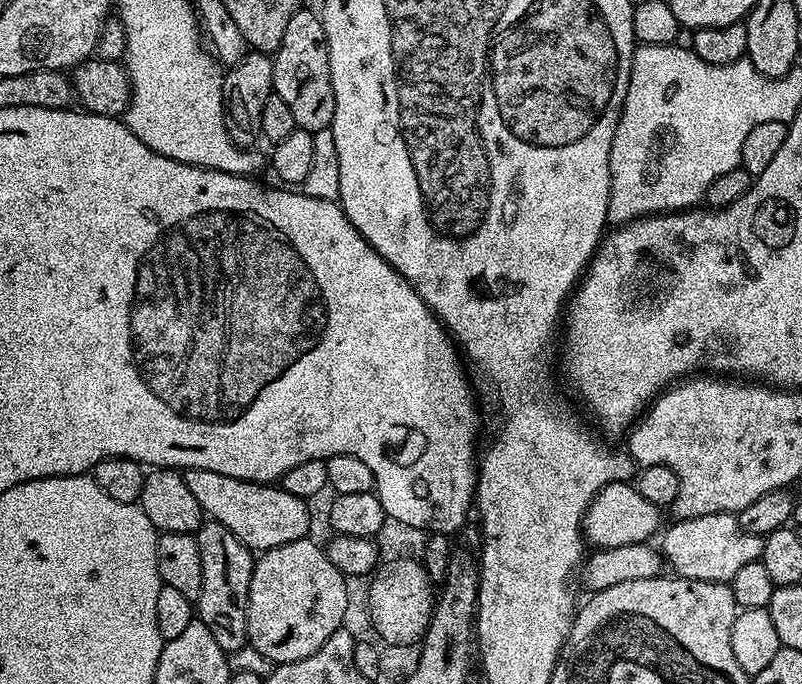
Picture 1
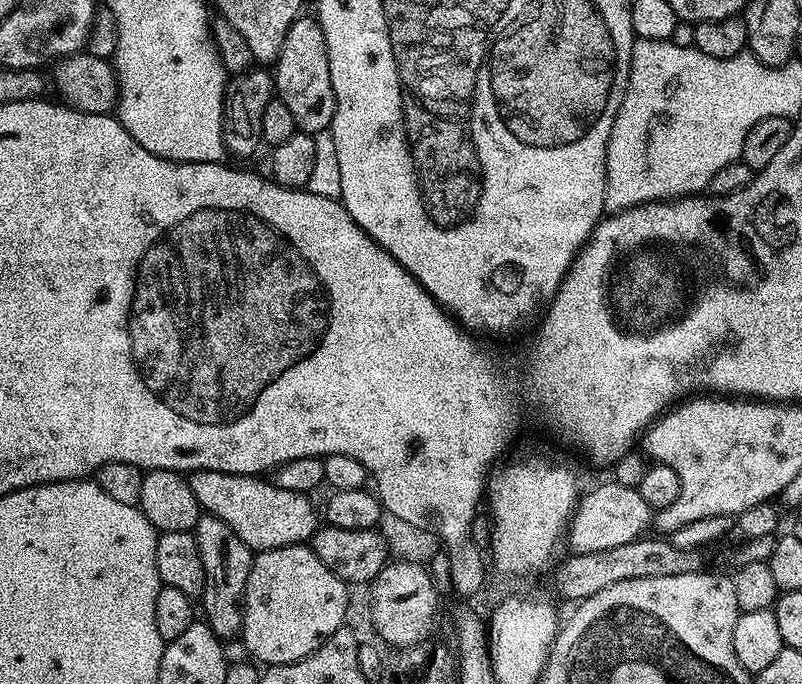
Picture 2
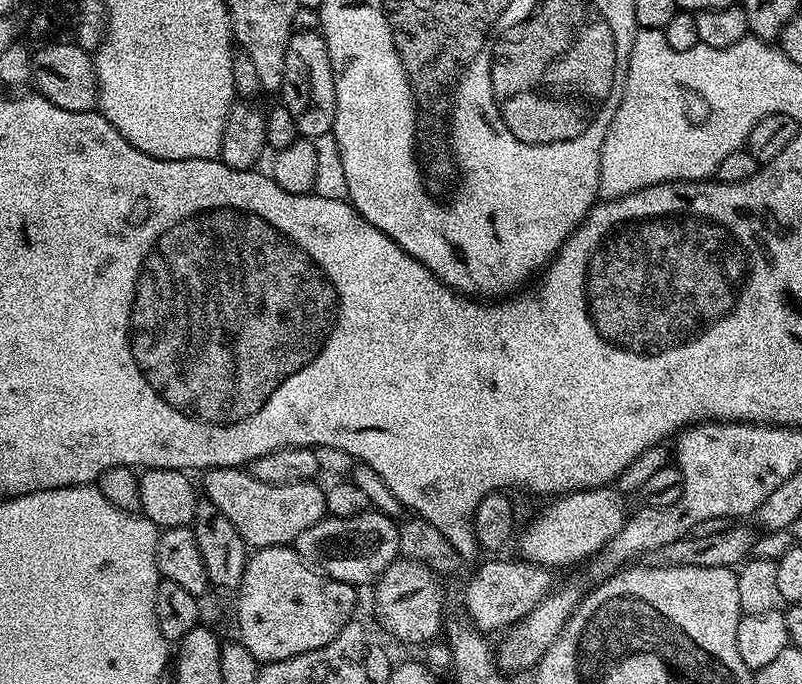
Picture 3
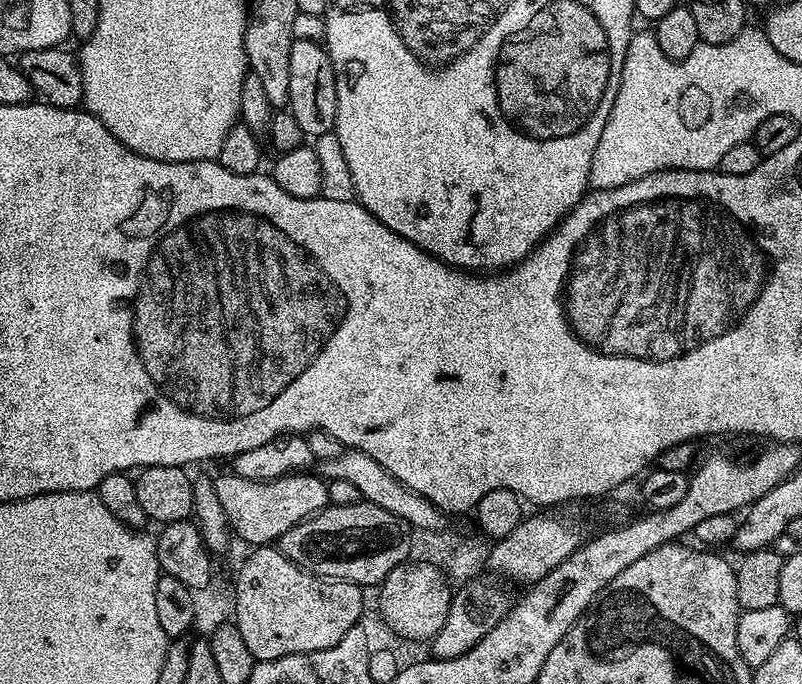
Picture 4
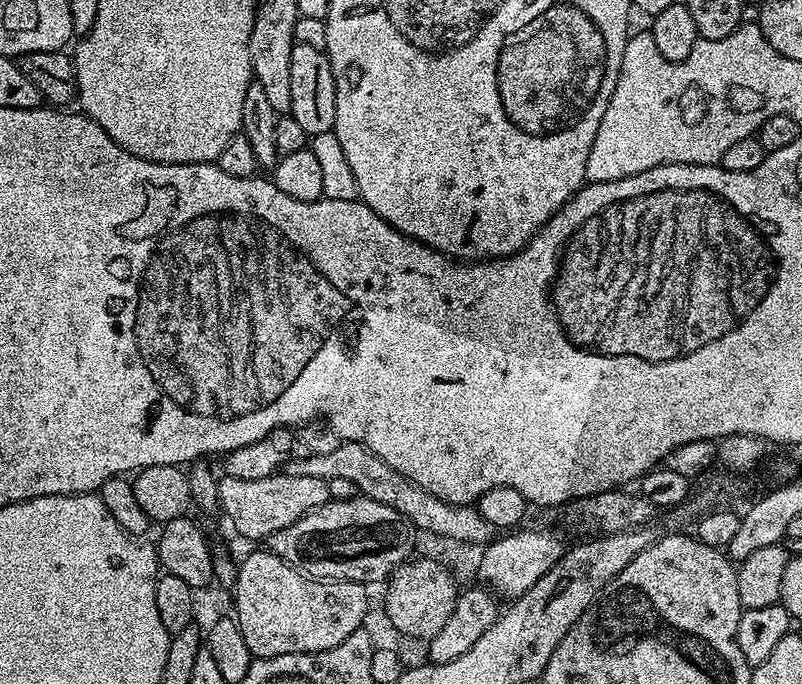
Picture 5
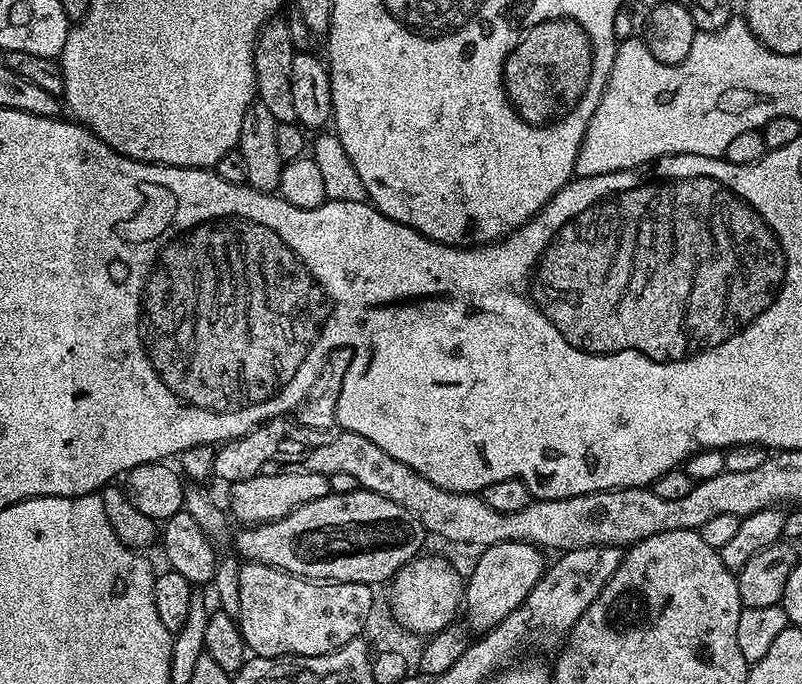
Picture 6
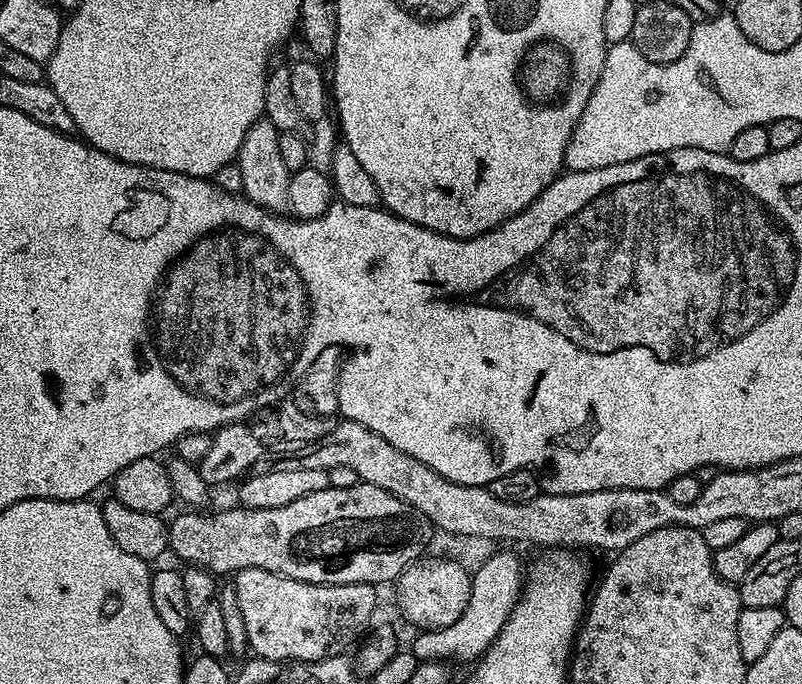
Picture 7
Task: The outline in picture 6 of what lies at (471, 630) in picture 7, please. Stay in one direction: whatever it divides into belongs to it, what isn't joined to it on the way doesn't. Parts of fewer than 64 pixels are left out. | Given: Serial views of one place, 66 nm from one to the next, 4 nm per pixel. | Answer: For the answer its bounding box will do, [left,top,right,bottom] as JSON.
[466,540,546,634]

